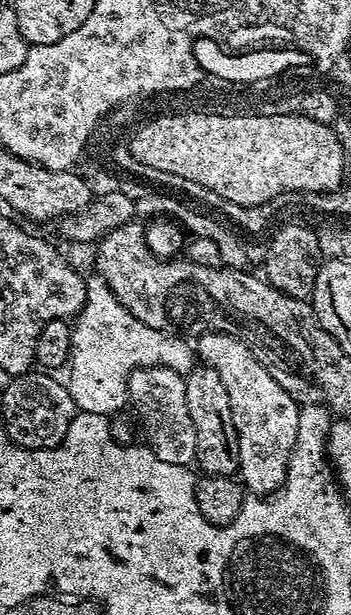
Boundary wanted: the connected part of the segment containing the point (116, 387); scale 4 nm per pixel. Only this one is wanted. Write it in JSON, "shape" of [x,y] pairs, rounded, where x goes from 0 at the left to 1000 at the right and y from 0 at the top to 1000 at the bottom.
{"shape":[[[279,447],[262,450],[245,455],[245,493],[205,524],[197,561],[211,574],[191,631],[228,670],[308,676],[350,655],[359,657],[362,605],[396,592],[439,592],[450,582],[436,567],[390,567],[390,558],[385,564],[368,561],[368,551],[348,546],[345,522],[373,519],[379,511],[330,486],[296,452]]]}

